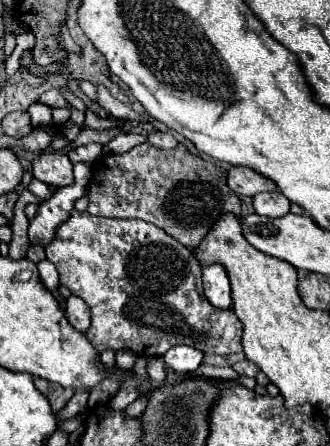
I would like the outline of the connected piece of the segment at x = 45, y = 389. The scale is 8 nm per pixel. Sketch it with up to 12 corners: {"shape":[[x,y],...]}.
{"shape":[[34,377],[34,385],[50,401],[54,413],[72,399],[74,389]]}

